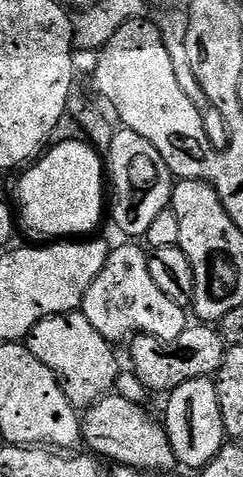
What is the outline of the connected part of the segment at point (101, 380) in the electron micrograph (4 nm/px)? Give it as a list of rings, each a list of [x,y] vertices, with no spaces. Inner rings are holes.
[[[80,310],[48,316],[43,318],[27,337],[27,347],[59,382],[63,394],[72,402],[74,408],[84,410],[92,406],[96,400],[110,395],[114,391],[113,383],[117,380],[117,356],[113,353],[114,345],[87,318]]]

